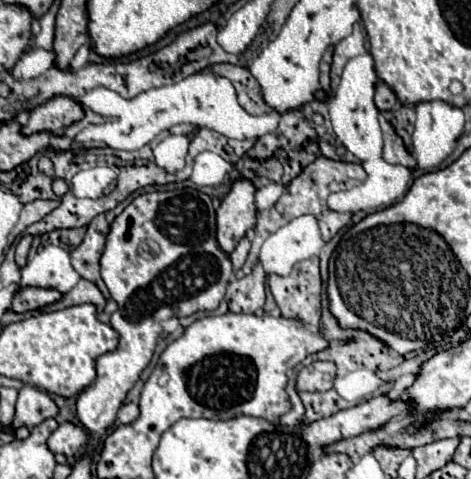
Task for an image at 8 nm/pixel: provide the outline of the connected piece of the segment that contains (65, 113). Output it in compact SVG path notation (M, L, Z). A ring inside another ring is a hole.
M56 96L56 98L50 98L48 102L44 102L42 106L36 106L32 110L32 114L30 114L28 122L24 124L22 132L24 134L34 134L34 132L48 130L52 134L60 134L70 124L74 124L82 118L84 118L84 110L74 98Z

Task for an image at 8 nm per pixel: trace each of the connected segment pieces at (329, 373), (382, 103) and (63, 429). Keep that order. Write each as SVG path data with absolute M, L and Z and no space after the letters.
M312 362L310 366L304 366L298 374L296 388L298 392L326 392L332 388L336 376L334 362Z
M378 80L376 92L374 92L374 102L376 102L380 112L386 112L386 110L392 110L398 104L398 98L384 80Z
M62 422L48 438L48 448L54 454L74 456L88 442L88 432L72 422Z

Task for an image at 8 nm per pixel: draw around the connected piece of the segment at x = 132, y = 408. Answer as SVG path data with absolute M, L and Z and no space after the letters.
M126 402L126 404L120 406L120 410L118 410L118 420L120 420L122 424L134 422L136 418L138 418L138 404L134 404L134 402Z

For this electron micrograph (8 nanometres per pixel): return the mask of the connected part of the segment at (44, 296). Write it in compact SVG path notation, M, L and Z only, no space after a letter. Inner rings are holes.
M20 288L16 292L16 298L12 300L12 310L14 312L30 312L30 310L40 310L56 300L60 300L62 294L58 290L44 290L44 288Z

